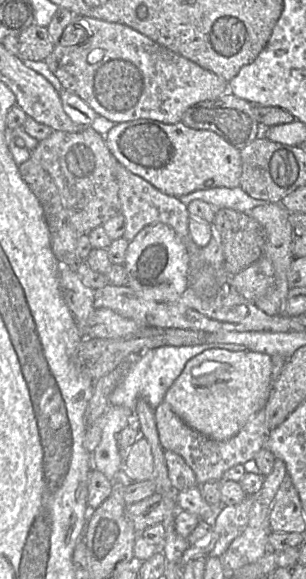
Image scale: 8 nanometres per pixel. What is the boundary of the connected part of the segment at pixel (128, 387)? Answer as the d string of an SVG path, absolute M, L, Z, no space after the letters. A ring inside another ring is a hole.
M219 342L190 346L161 346L148 349L140 355L125 377L117 384L110 395L110 405L123 406L135 413L137 401L145 399L155 410L164 401L167 390L182 373L186 363L191 358L211 348L222 348L230 351L249 350L244 345Z

